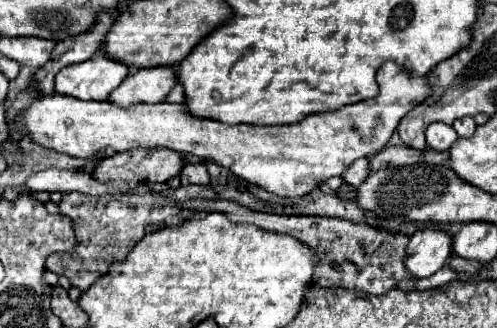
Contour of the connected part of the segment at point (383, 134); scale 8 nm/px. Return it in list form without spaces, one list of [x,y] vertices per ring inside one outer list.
[[[386,61],[378,69],[376,81],[380,87],[378,97],[344,105],[336,111],[314,113],[292,125],[226,125],[212,119],[196,119],[188,115],[182,103],[140,103],[122,109],[108,101],[80,101],[66,95],[48,95],[32,101],[32,105],[22,111],[22,119],[16,121],[16,127],[24,129],[34,143],[70,157],[94,157],[106,147],[112,151],[166,147],[182,155],[214,161],[268,193],[302,197],[324,179],[342,175],[356,159],[372,157],[382,151],[402,117],[432,95],[432,85],[426,77],[418,79],[406,75],[406,69],[398,67],[394,61]]]

